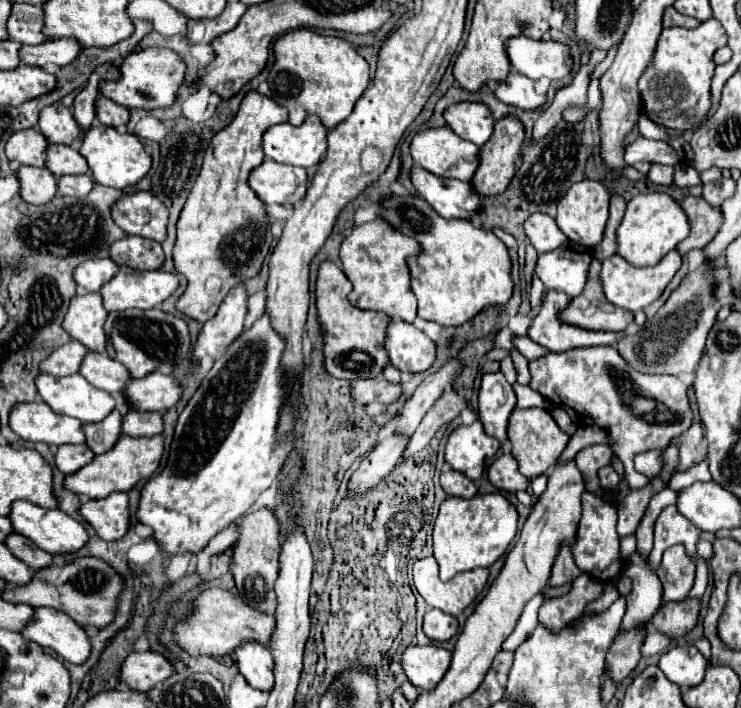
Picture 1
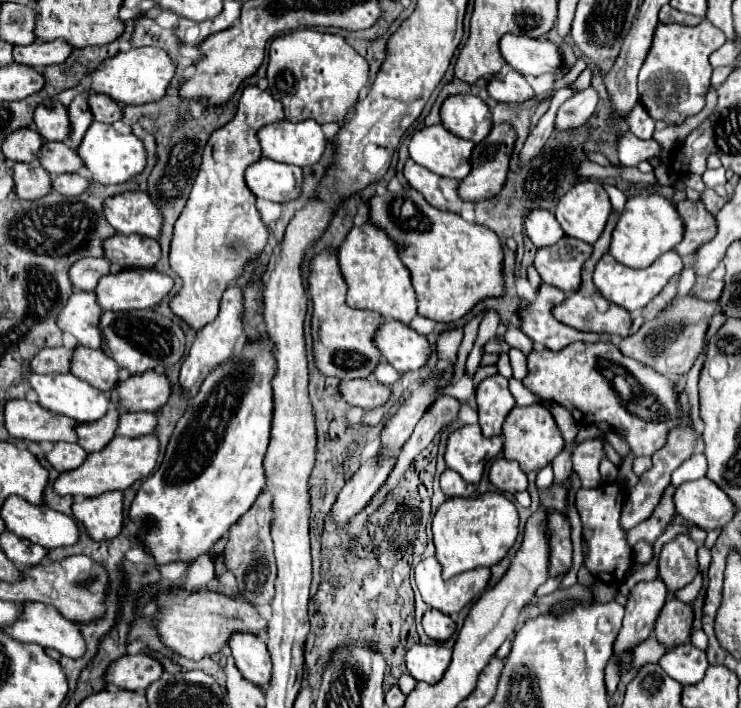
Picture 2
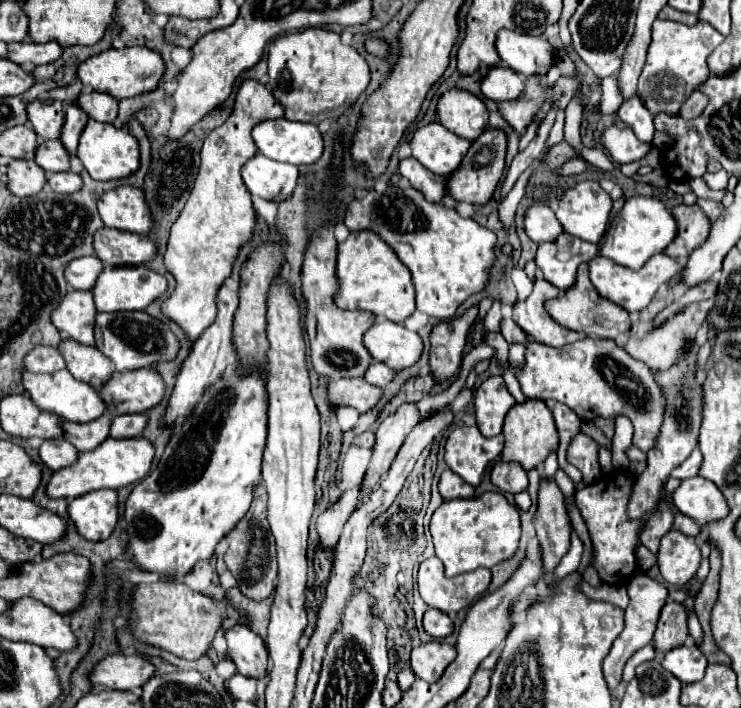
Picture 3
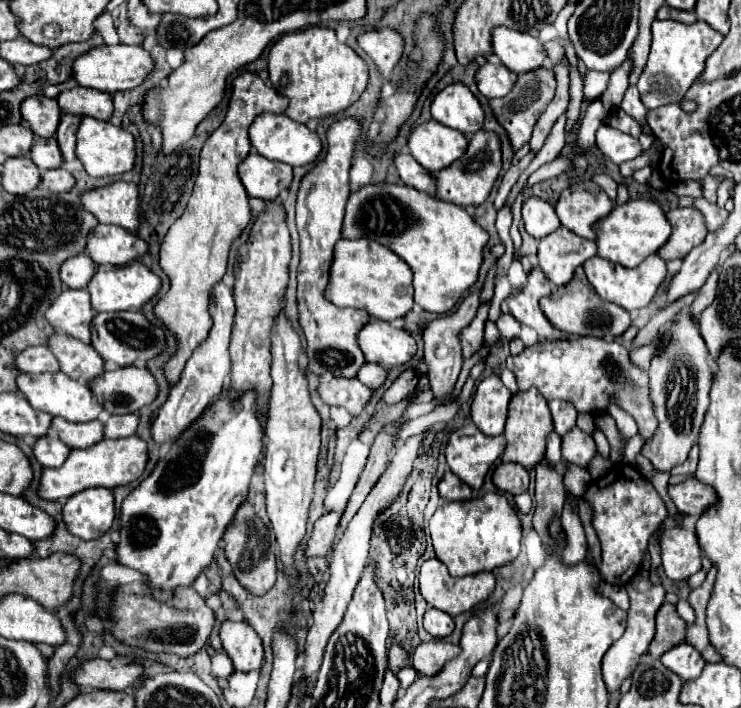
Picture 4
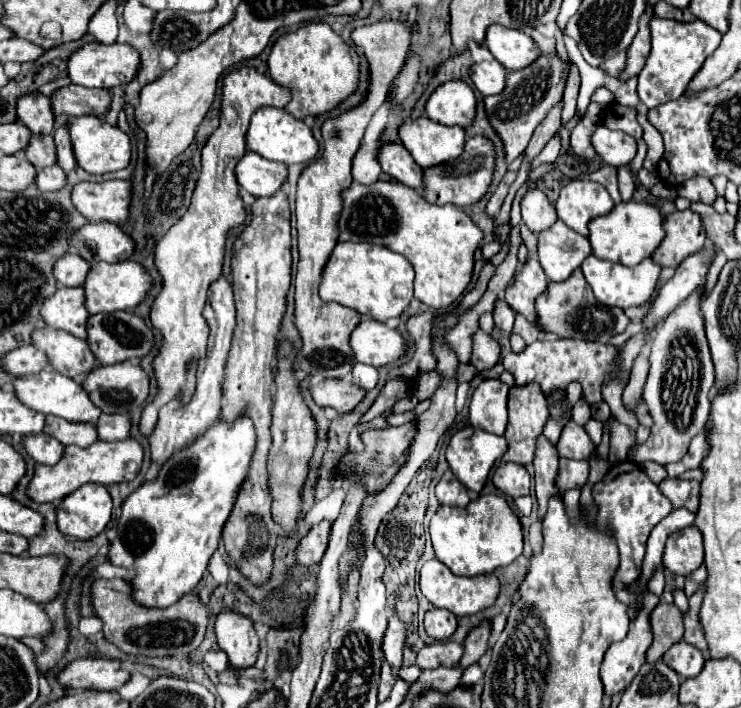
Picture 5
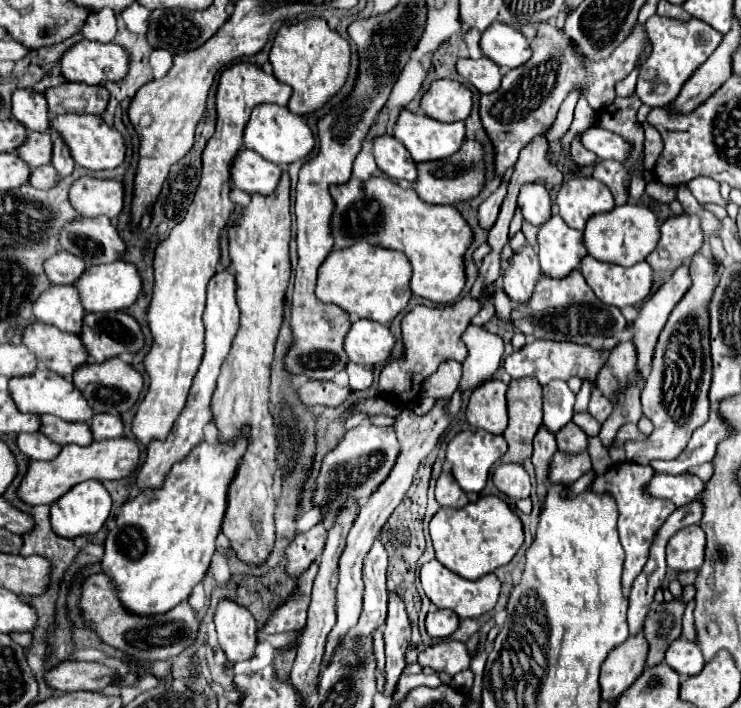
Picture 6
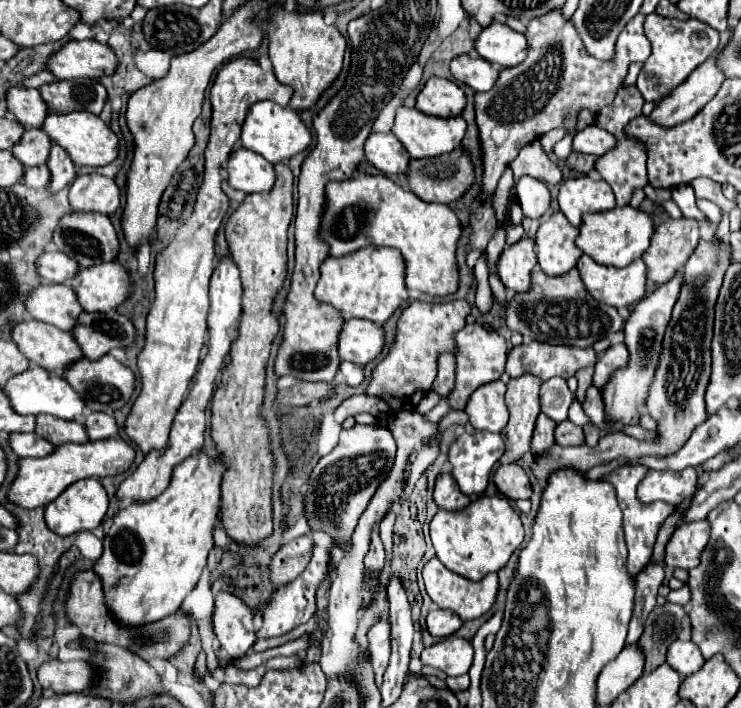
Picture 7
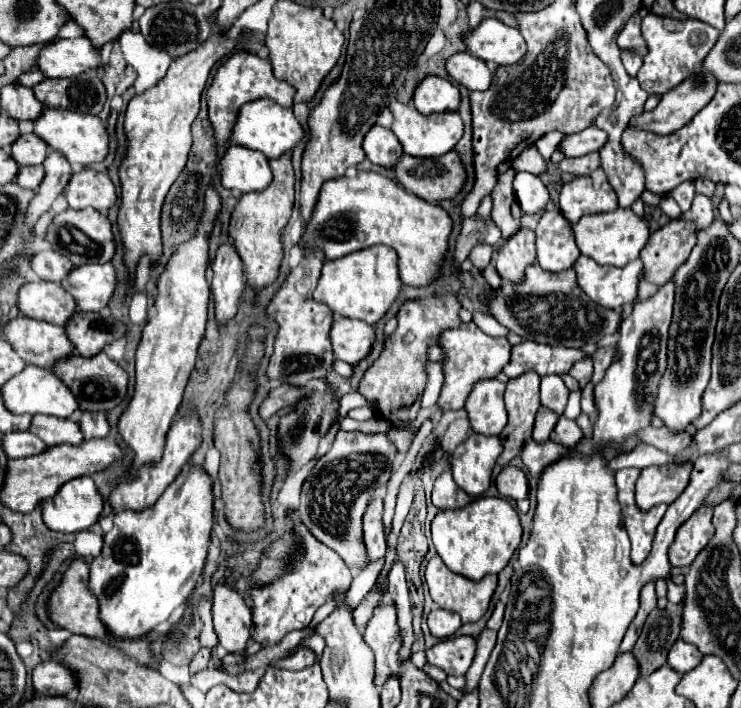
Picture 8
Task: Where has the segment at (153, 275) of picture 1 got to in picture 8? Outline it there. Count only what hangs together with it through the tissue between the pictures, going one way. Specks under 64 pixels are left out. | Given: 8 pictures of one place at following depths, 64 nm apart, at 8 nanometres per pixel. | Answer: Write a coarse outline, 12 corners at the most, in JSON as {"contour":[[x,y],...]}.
{"contour":[[112,264],[74,268],[62,286],[78,310],[98,312],[116,288]]}

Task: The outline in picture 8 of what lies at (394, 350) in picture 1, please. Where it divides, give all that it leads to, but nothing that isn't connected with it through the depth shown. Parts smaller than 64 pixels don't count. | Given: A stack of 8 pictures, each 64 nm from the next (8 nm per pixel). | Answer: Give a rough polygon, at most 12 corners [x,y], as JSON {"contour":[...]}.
{"contour":[[338,318],[332,348],[338,360],[358,364],[376,340],[370,324]]}

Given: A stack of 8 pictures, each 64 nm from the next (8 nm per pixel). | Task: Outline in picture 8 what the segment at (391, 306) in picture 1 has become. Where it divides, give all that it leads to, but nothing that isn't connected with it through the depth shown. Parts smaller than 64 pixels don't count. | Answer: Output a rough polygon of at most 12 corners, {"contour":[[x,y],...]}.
{"contour":[[396,252],[326,260],[314,300],[376,324],[400,290]]}

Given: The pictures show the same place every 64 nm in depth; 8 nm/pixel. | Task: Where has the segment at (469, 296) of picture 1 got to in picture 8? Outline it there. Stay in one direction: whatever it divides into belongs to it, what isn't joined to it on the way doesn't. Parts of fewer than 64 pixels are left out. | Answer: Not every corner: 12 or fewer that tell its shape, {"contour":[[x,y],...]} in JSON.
{"contour":[[382,174],[324,182],[298,244],[328,260],[374,244],[402,282],[444,266],[452,218]]}

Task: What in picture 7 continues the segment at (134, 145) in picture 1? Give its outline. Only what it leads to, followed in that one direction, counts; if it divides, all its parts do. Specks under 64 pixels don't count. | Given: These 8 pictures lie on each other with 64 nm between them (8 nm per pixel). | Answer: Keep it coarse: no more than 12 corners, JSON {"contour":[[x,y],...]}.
{"contour":[[90,112],[48,114],[42,130],[76,166],[118,158],[118,136]]}

